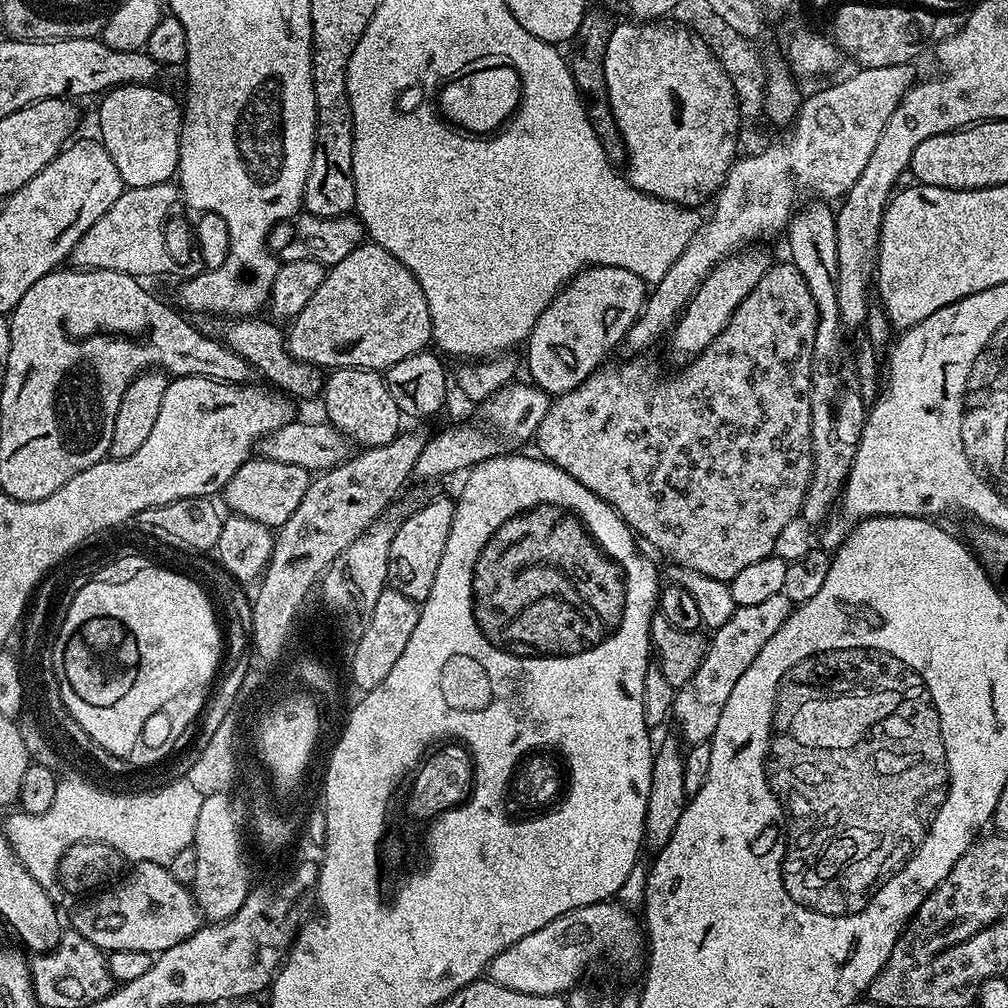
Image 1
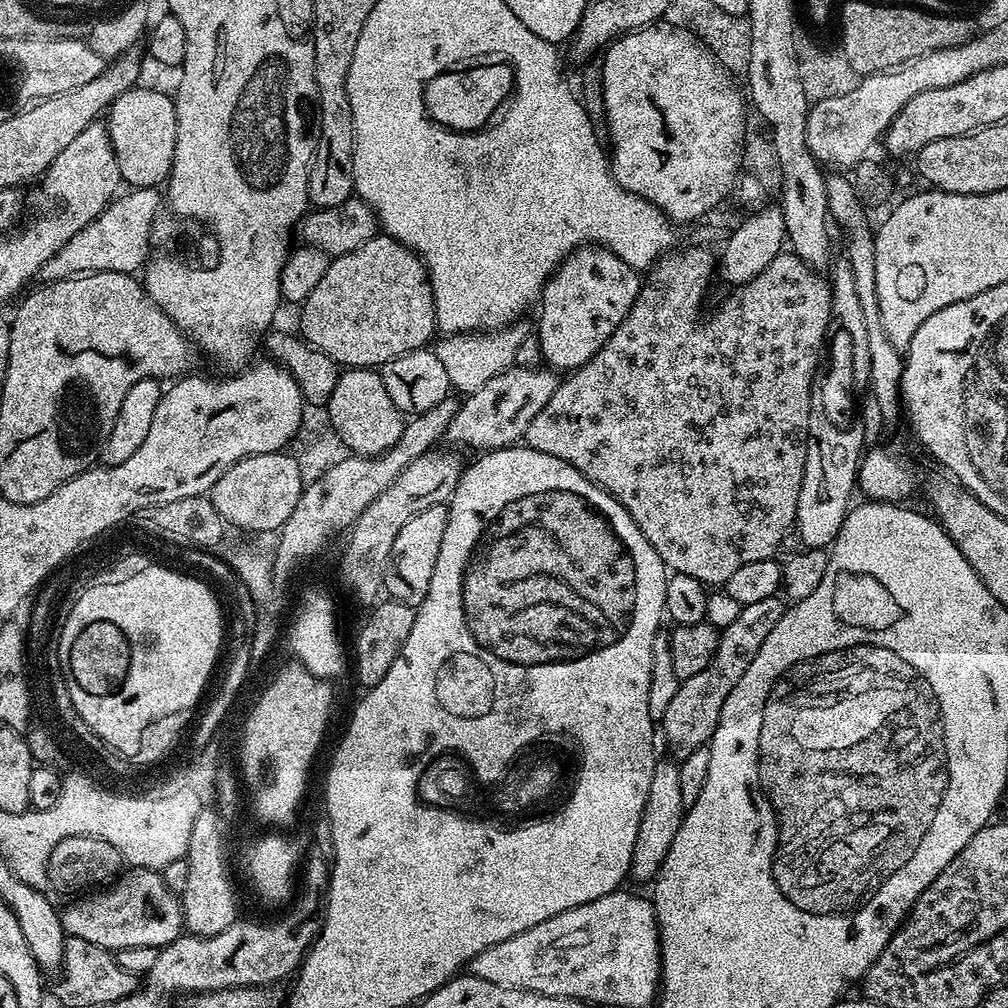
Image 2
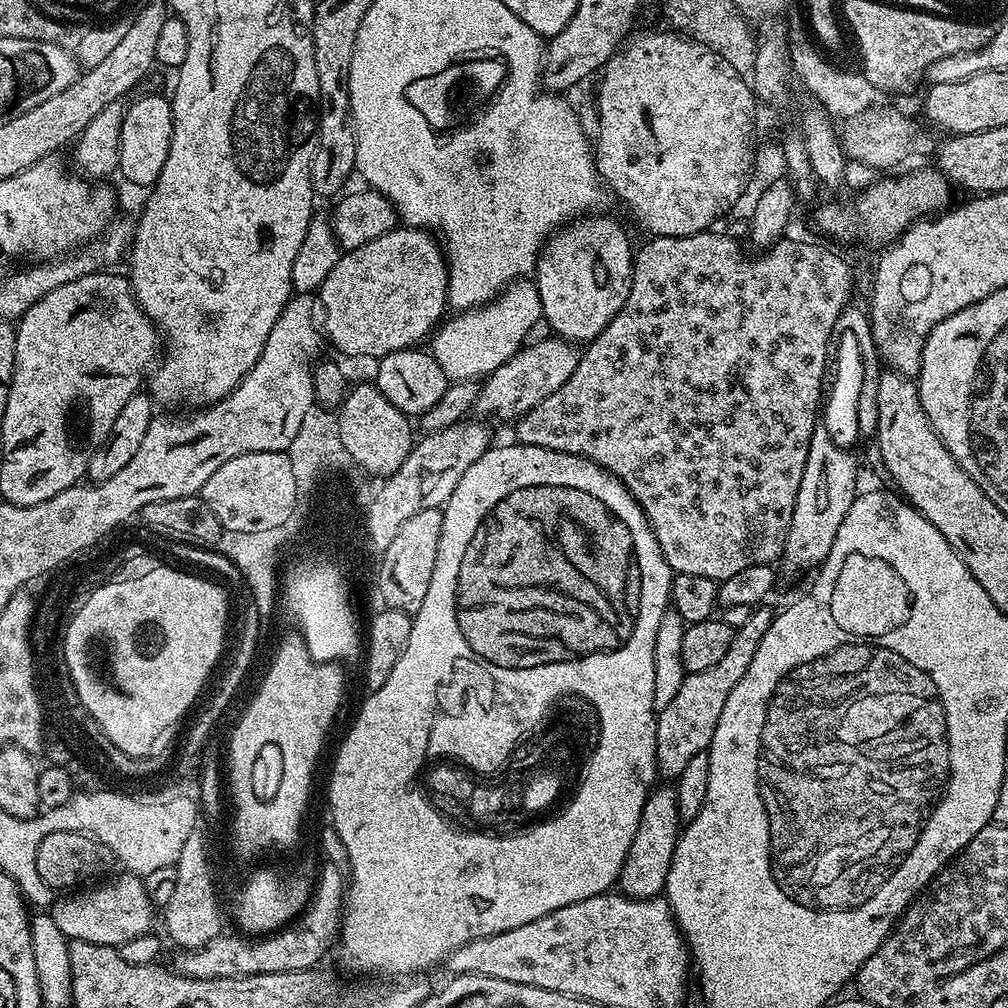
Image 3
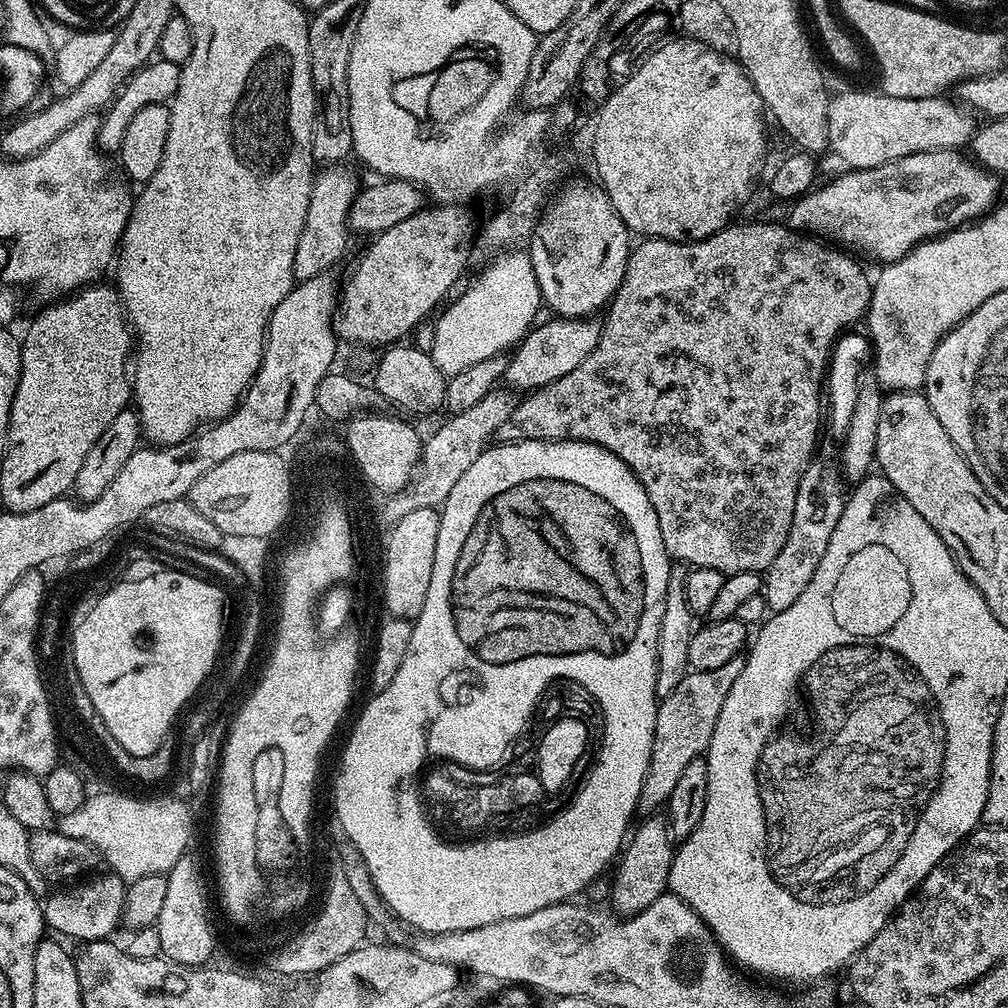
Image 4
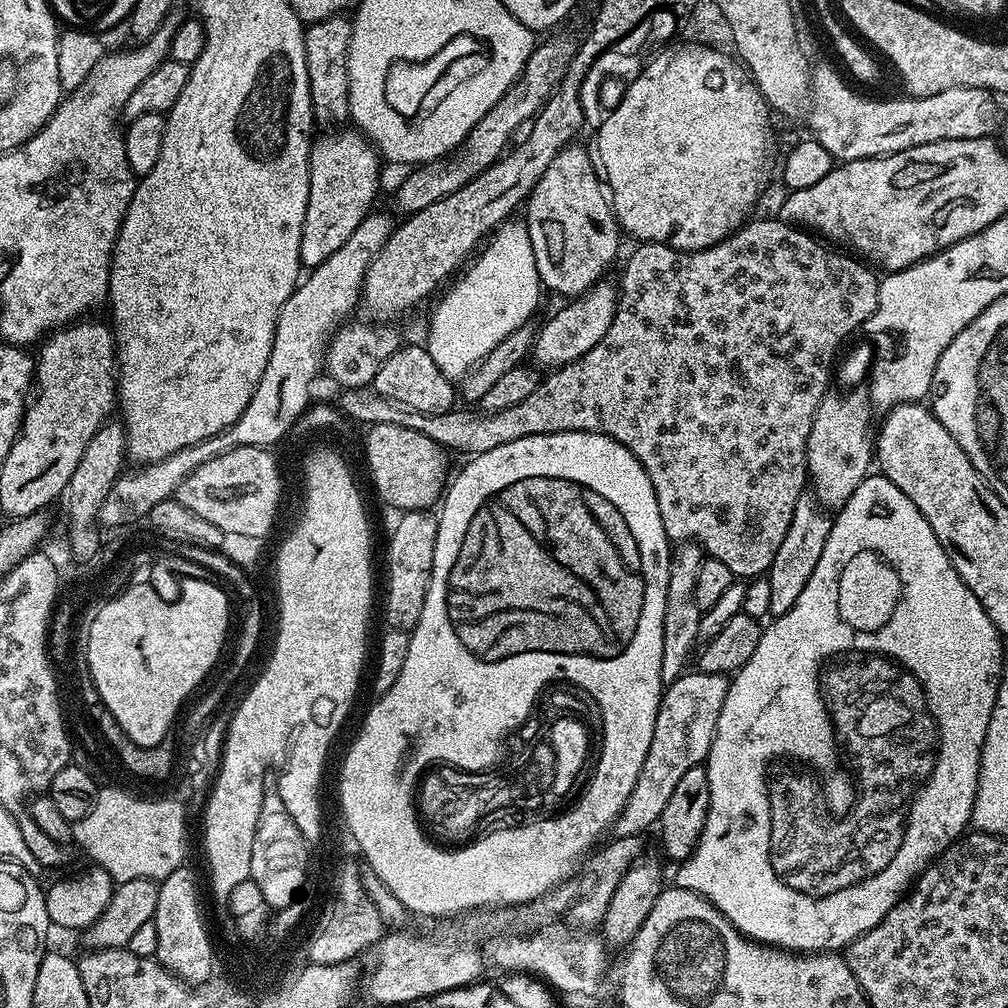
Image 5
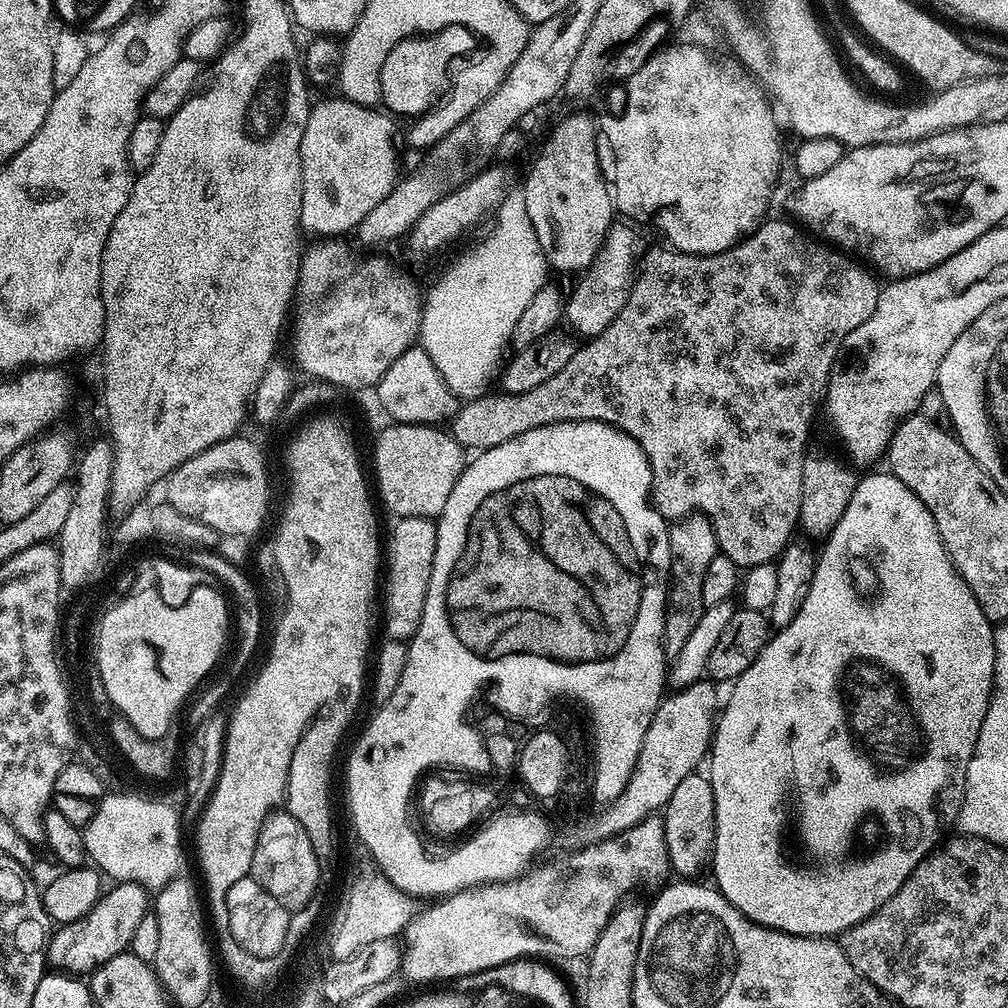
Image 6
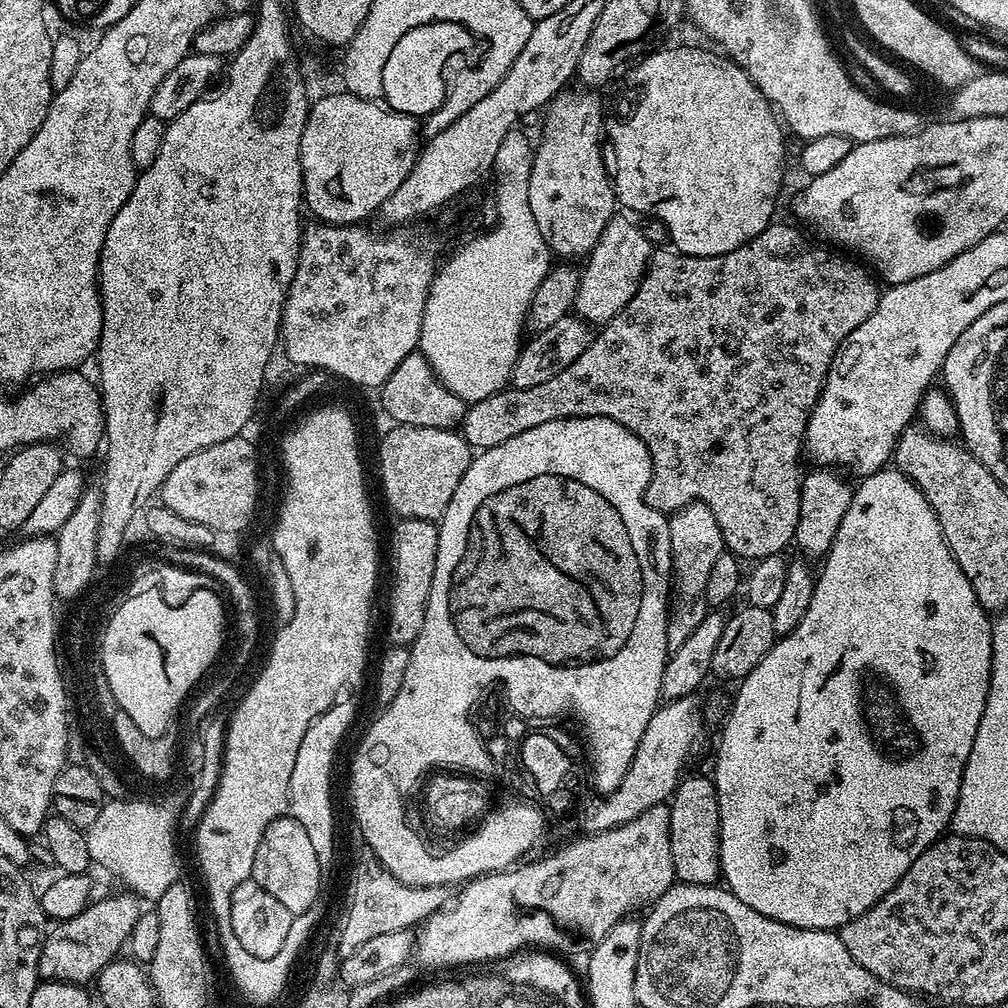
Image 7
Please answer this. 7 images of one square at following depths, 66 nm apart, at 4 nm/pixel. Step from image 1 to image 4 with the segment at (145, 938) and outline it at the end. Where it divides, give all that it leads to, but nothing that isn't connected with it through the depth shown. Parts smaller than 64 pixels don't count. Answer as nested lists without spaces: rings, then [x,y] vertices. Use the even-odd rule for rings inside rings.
[[[115,874],[107,875],[100,876],[97,880],[85,879],[53,891],[56,893],[42,904],[45,925],[51,931],[53,928],[54,931],[61,932],[56,933],[61,937],[69,936],[72,940],[80,940],[79,942],[109,939],[113,935],[111,932],[122,924],[126,884]]]

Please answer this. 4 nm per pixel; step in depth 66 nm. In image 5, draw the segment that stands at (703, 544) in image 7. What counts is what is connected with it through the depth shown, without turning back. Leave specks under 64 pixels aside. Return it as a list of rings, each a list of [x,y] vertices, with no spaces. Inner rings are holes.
[[[680,542],[671,549],[668,561],[668,585],[666,586],[666,614],[662,626],[662,682],[673,684],[675,680],[685,675],[689,667],[688,659],[693,659],[700,635],[701,610],[698,602],[694,602],[694,582],[698,580],[698,566],[706,558],[706,553],[695,542]],[[696,644],[696,645],[695,645]],[[692,647],[693,652],[692,652]],[[685,667],[685,668],[684,668]]]

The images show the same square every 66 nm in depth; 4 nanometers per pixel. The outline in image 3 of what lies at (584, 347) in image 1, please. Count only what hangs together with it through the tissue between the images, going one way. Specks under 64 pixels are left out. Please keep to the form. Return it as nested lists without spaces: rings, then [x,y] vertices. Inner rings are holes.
[[[589,214],[577,218],[563,228],[557,228],[540,249],[536,258],[534,283],[540,295],[540,311],[543,319],[553,328],[555,335],[569,342],[591,342],[595,336],[602,334],[606,326],[622,310],[630,294],[632,281],[632,261],[634,244],[628,241],[624,228],[616,220],[601,214]]]

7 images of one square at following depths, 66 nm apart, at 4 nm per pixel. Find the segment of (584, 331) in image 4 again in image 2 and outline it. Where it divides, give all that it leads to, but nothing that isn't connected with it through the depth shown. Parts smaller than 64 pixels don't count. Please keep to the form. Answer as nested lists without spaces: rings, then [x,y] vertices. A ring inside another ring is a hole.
[[[547,366],[540,368],[507,368],[502,374],[494,374],[486,386],[478,386],[478,390],[467,393],[457,407],[454,418],[446,433],[449,445],[465,444],[473,448],[476,454],[494,452],[497,448],[506,448],[523,441],[526,426],[530,426],[534,414],[550,402],[558,383],[558,376]]]

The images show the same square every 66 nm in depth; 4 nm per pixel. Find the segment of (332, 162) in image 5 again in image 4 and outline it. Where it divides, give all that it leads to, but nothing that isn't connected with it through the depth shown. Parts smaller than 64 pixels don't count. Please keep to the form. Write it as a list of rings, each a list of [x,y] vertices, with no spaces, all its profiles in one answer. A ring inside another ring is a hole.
[[[328,166],[315,173],[302,238],[298,238],[298,250],[294,250],[294,277],[297,281],[331,273],[332,267],[343,258],[348,248],[348,215],[358,191],[358,183],[355,174],[344,167],[348,166]]]

